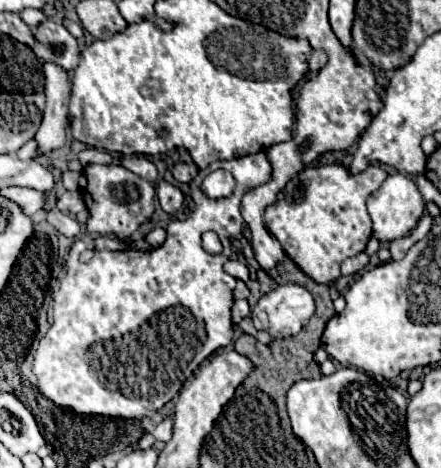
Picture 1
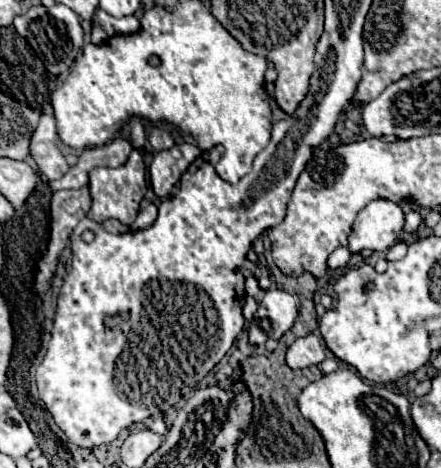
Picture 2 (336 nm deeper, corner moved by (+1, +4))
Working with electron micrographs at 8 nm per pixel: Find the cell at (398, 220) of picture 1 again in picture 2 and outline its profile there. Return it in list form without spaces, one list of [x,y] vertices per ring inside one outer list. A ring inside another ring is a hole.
[[[376,199],[358,213],[352,233],[348,235],[348,249],[350,253],[360,253],[364,249],[386,251],[396,243],[402,227],[402,207],[386,199]]]

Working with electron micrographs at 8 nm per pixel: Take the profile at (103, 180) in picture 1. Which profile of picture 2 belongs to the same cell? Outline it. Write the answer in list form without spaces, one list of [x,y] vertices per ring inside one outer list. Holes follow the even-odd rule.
[[[132,151],[128,161],[122,167],[96,167],[90,171],[90,193],[92,193],[92,209],[88,217],[96,223],[102,223],[110,217],[118,219],[122,225],[130,227],[138,215],[140,201],[146,193],[146,165],[142,161],[140,151]]]

